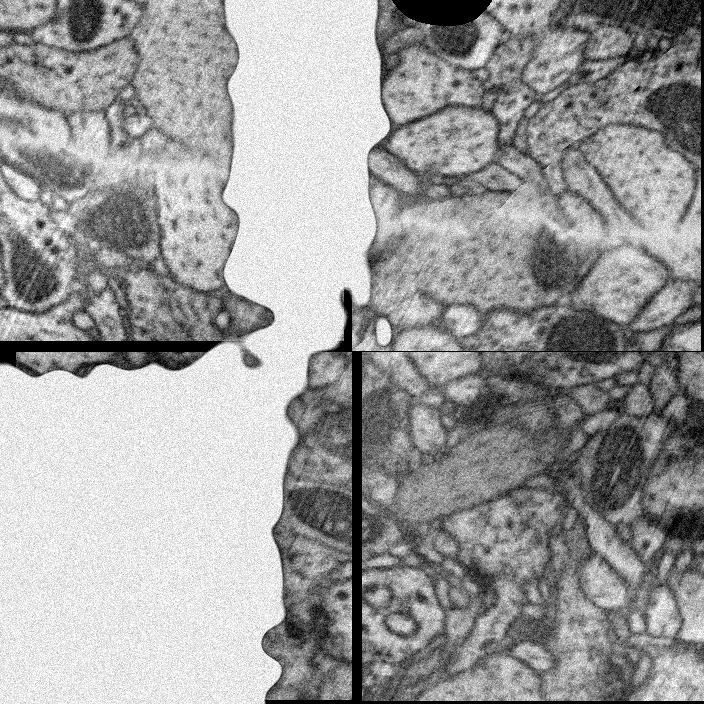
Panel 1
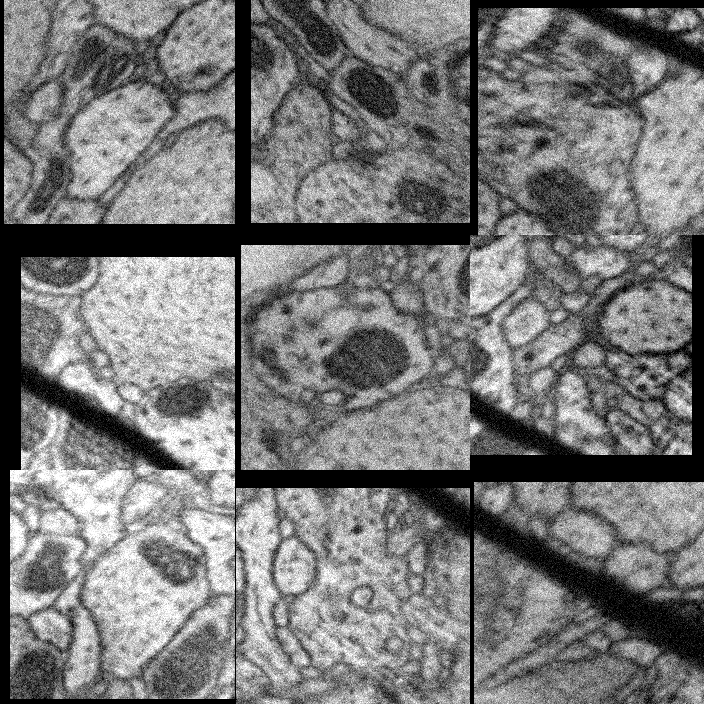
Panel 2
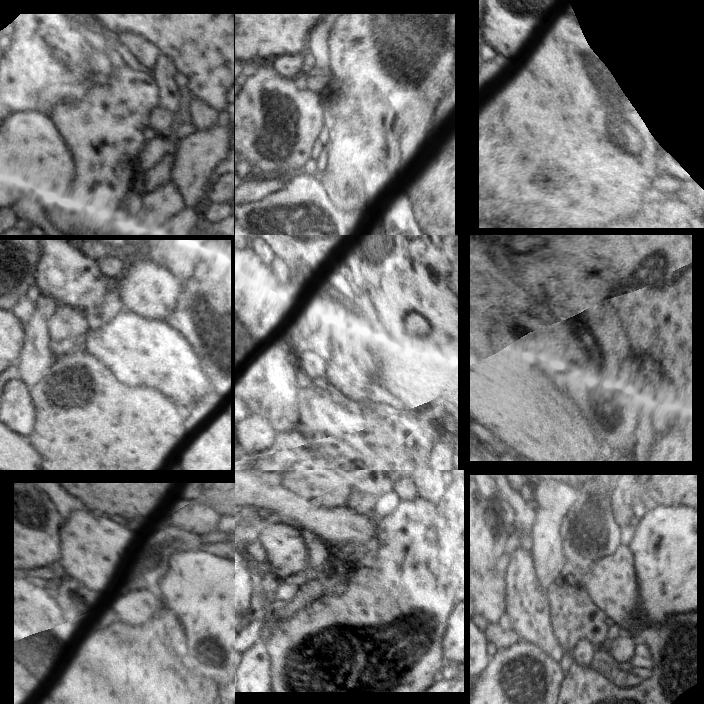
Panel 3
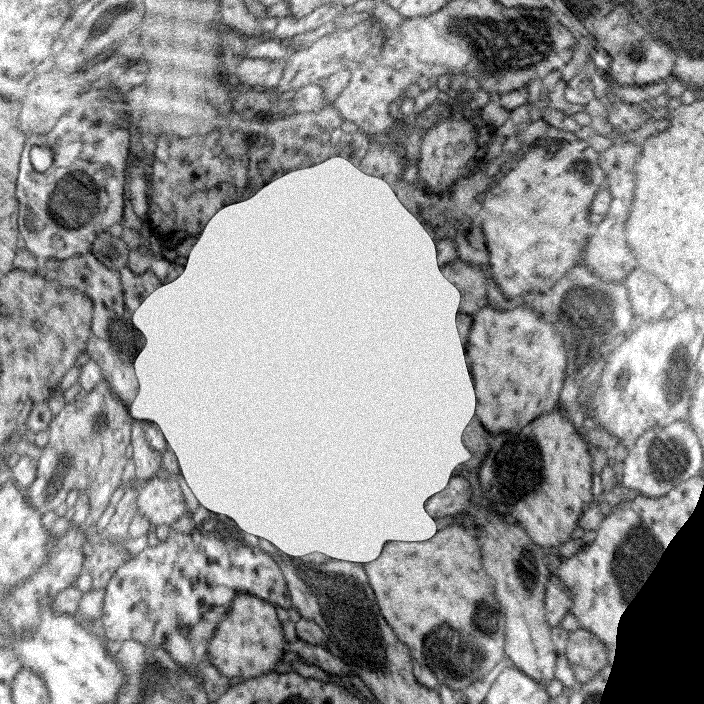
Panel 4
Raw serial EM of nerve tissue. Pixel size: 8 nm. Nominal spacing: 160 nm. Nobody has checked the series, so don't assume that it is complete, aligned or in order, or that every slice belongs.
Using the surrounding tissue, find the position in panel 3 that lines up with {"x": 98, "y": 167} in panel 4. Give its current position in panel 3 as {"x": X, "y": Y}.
{"x": 387, "y": 294}

